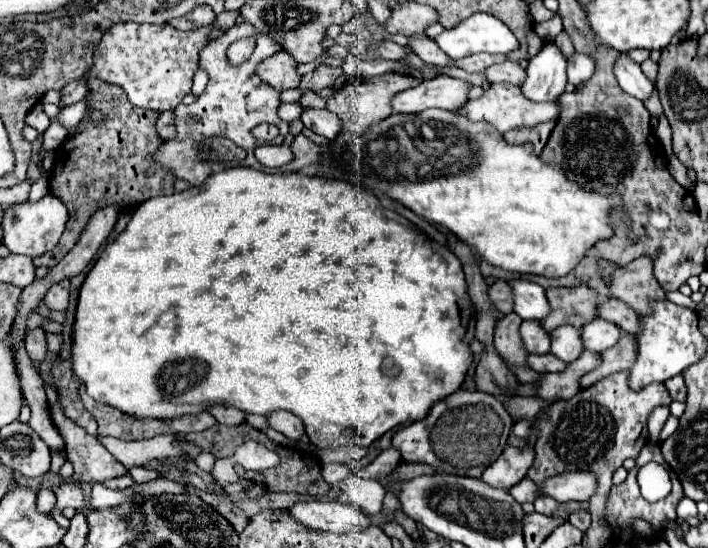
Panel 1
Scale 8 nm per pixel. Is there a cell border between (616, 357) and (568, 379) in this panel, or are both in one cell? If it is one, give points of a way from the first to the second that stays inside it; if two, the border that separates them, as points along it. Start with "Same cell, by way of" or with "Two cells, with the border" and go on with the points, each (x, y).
Two cells, with the border (583, 388), (581, 386), (582, 377), (598, 367), (601, 363), (601, 354)

